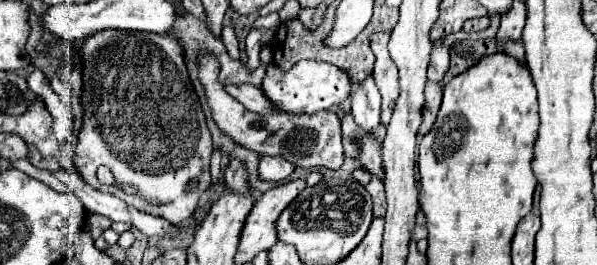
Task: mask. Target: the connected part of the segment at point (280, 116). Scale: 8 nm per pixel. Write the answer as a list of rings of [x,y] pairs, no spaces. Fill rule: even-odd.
[[[203,58],[199,68],[199,78],[205,86],[209,106],[213,110],[213,120],[217,126],[229,134],[235,142],[255,150],[257,154],[279,154],[295,166],[301,168],[331,168],[337,170],[343,164],[343,146],[341,146],[341,120],[333,110],[323,110],[315,114],[287,114],[287,112],[271,112],[271,114],[255,114],[249,112],[231,98],[225,88],[217,82],[219,62],[213,58]]]

